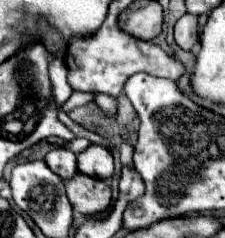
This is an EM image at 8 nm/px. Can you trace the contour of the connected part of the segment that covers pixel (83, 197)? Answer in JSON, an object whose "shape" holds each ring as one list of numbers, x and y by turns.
{"shape":[[78,173,72,179,64,181,64,185,72,207,82,215,102,213,112,203,110,185,102,179,92,179,88,175]]}

